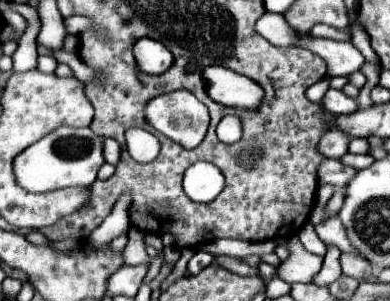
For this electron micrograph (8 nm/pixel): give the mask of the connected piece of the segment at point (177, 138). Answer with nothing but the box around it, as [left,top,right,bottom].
[146,90,210,148]

